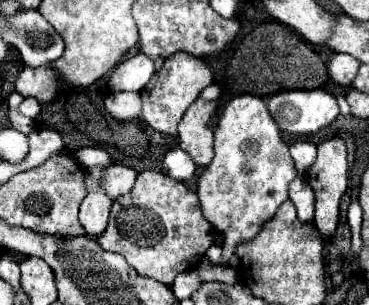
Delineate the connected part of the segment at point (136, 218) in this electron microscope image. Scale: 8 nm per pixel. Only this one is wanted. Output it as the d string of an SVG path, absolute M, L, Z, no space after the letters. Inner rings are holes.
M142 171L136 177L132 191L118 197L112 203L108 227L104 233L98 235L96 241L102 245L102 249L112 251L112 253L120 253L128 261L128 265L138 271L138 275L156 279L156 281L170 287L178 273L188 271L188 269L196 269L196 265L202 261L206 249L212 245L212 225L204 219L196 193L188 191L184 187L184 183L164 175L160 171Z

